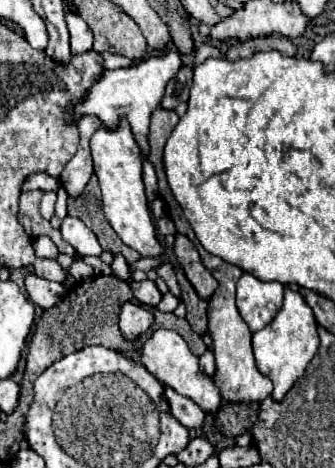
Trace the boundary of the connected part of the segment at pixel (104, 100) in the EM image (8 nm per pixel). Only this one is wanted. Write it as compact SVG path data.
M167 51L163 55L149 57L147 61L139 61L133 67L127 69L117 69L117 71L103 71L103 75L97 79L97 83L91 87L87 97L73 107L73 117L81 115L97 115L107 129L115 129L121 119L127 119L133 131L133 137L137 145L141 147L143 153L143 181L145 181L145 191L147 199L153 201L157 193L157 177L151 161L147 161L147 149L149 149L149 123L151 123L151 113L159 107L165 93L165 87L169 79L181 69L181 59L177 53Z

